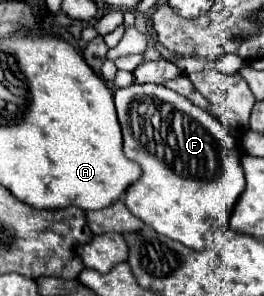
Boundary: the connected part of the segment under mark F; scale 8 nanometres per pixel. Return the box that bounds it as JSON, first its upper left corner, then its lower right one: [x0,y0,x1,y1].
[115,84,245,250]

